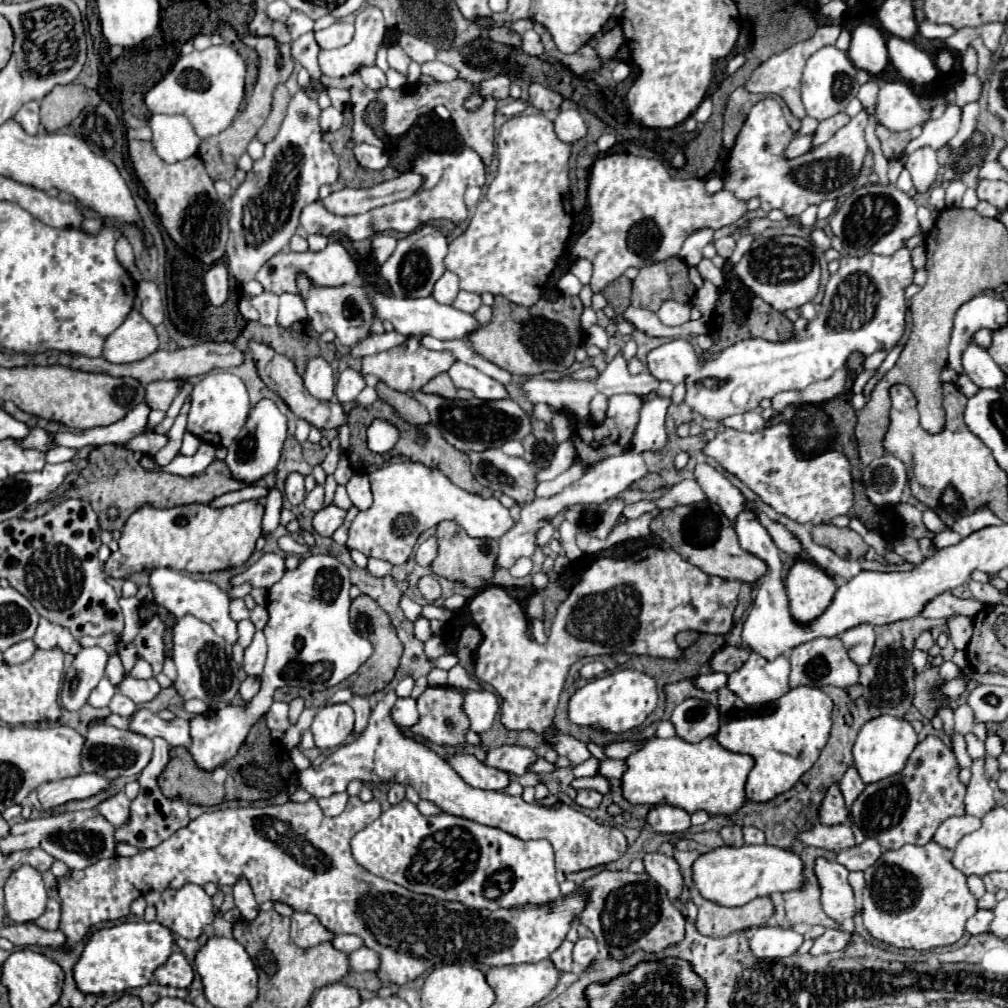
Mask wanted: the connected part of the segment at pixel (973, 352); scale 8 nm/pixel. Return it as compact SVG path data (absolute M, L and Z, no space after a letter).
M976 341L968 343L968 347L964 349L962 369L964 369L964 375L968 375L972 379L972 383L976 383L976 387L980 387L980 389L984 389L984 387L998 389L998 387L1002 387L1002 383L1006 379L1006 375L1000 371L1000 367L988 355L988 351L984 347L980 347Z

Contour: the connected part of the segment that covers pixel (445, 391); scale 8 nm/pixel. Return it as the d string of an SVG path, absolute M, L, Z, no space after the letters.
M440 373L438 377L434 377L430 383L426 383L424 393L428 395L440 395L444 399L470 399L472 391L464 391L464 389L456 389L448 377L448 373Z

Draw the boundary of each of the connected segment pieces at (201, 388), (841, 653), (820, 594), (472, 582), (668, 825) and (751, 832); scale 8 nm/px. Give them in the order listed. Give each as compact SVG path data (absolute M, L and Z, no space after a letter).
M224 371L224 373L208 373L200 383L194 385L194 399L188 413L188 431L200 437L206 443L216 447L228 447L238 431L244 427L250 411L248 391L240 377Z
M840 637L830 639L814 639L808 643L802 643L790 651L790 687L810 685L810 687L824 687L824 685L836 685L836 687L850 687L858 683L858 665L852 663L848 657L846 647L842 645Z
M806 561L790 563L784 583L788 589L792 617L798 623L808 623L816 619L830 605L836 593L832 577Z
M442 521L436 527L436 539L438 539L438 557L430 565L434 575L446 577L450 581L464 581L468 587L476 587L476 589L482 589L484 585L490 583L492 573L494 573L494 561L498 555L498 541L472 539L454 521Z
M656 805L646 821L658 833L682 833L690 829L690 813L674 805Z
M744 827L744 843L746 845L756 845L756 843L764 843L764 833L756 827Z

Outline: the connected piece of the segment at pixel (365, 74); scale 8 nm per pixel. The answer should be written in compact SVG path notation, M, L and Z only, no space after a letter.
M360 67L358 73L370 89L382 89L386 85L386 75L378 67Z

